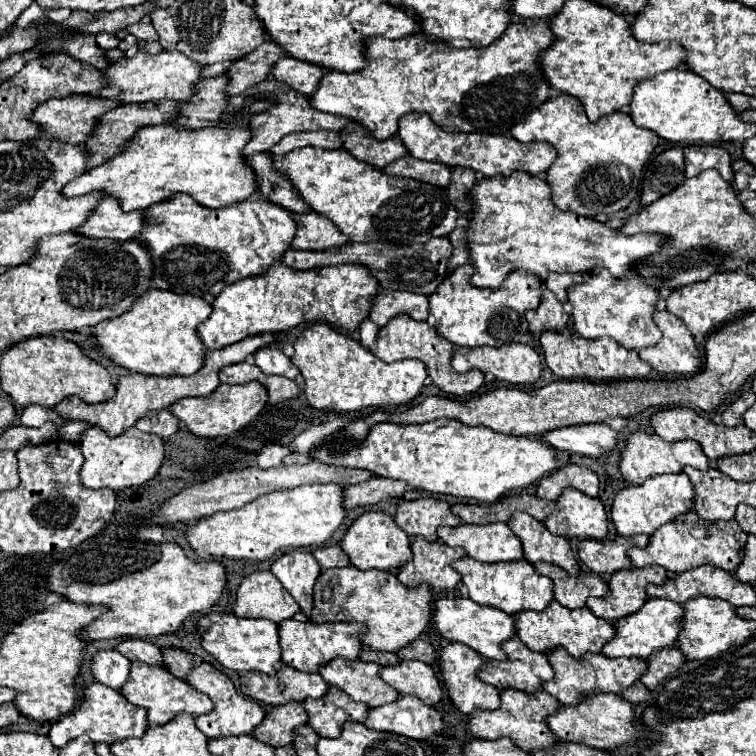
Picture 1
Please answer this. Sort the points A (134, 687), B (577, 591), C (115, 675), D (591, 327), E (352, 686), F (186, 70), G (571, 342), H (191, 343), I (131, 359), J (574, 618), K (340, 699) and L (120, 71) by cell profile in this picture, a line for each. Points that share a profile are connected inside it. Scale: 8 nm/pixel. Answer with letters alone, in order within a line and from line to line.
A
B
C
D
E
F L
G
H I
J
K

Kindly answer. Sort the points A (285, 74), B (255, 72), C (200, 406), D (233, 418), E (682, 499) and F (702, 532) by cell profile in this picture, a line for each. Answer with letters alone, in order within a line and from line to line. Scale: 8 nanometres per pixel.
A
B
C D
E
F

